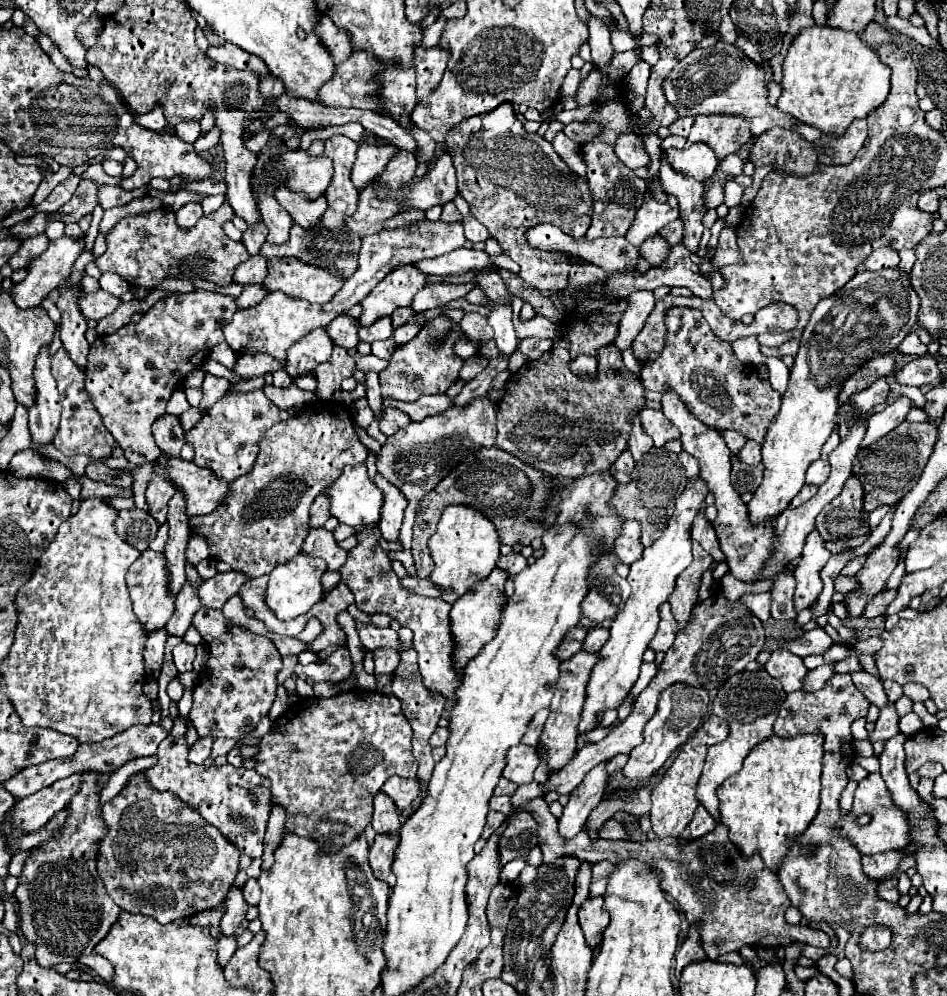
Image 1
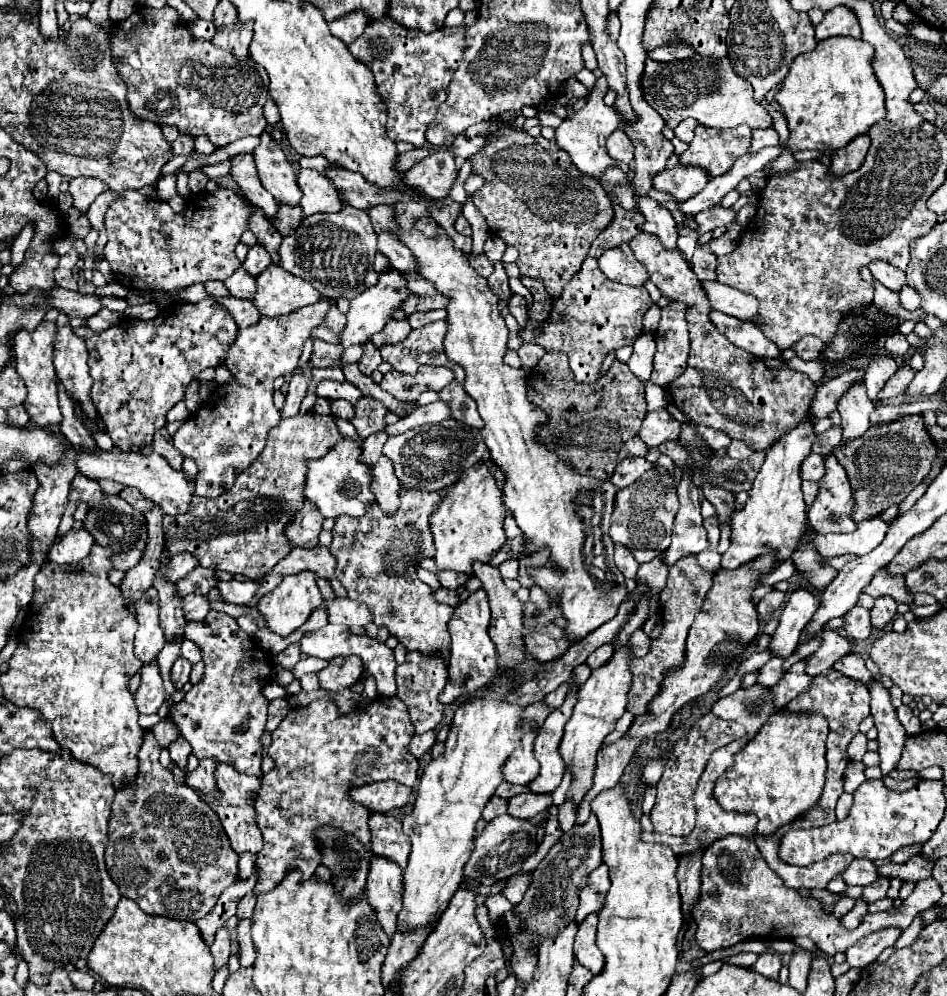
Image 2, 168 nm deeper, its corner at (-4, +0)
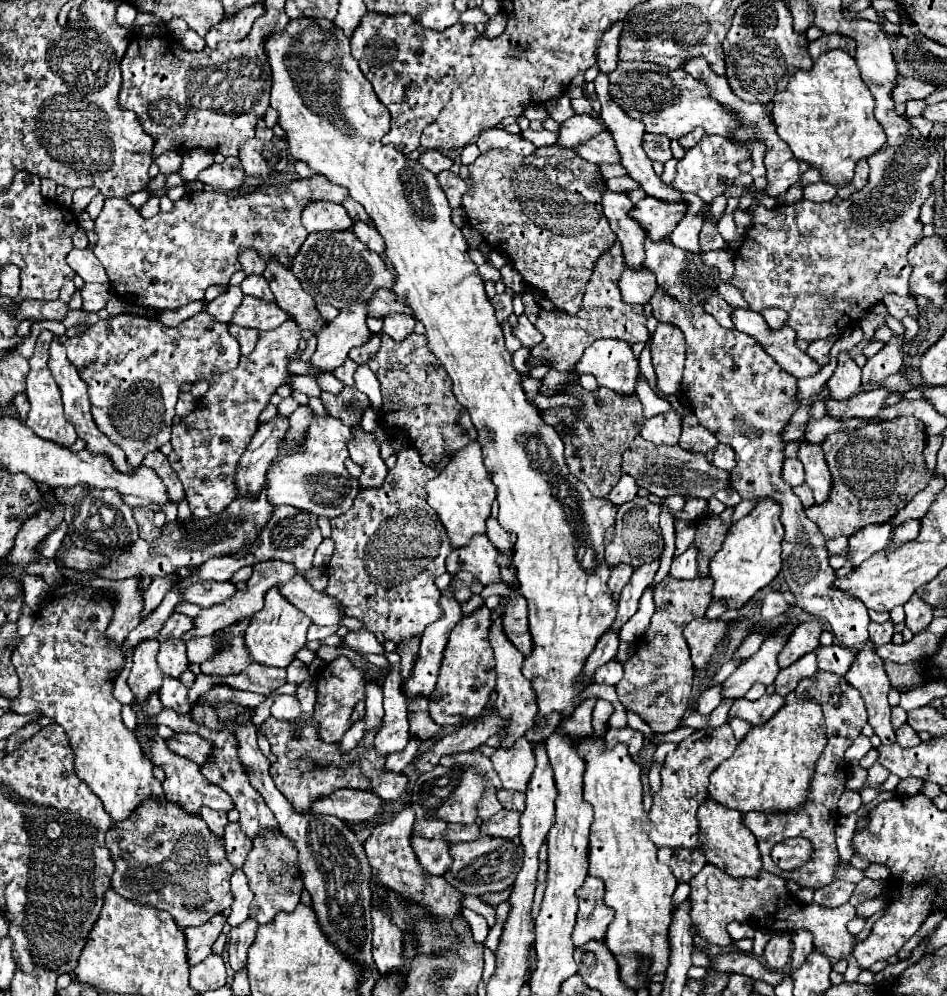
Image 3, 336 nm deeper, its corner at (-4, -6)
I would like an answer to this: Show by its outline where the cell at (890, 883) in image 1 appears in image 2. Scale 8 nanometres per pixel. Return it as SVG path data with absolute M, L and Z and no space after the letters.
M879 877L875 883L871 883L869 887L863 889L861 899L865 903L875 903L875 901L879 901L879 899L883 899L887 895L887 889L889 889L889 881L883 879L883 877Z

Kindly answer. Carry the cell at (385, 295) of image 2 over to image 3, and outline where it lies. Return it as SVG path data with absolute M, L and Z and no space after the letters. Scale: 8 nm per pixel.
M361 301L341 309L341 313L317 335L317 351L311 357L311 365L321 371L333 371L345 363L353 347L361 347L371 339L367 327L369 301Z

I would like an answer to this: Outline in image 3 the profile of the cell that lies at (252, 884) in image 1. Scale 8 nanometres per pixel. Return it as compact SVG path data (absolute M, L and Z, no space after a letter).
M245 919L241 925L233 927L229 933L229 965L233 967L233 971L245 967L247 961L247 949L251 945L251 941L255 939L255 929L257 929L257 921L255 919Z

